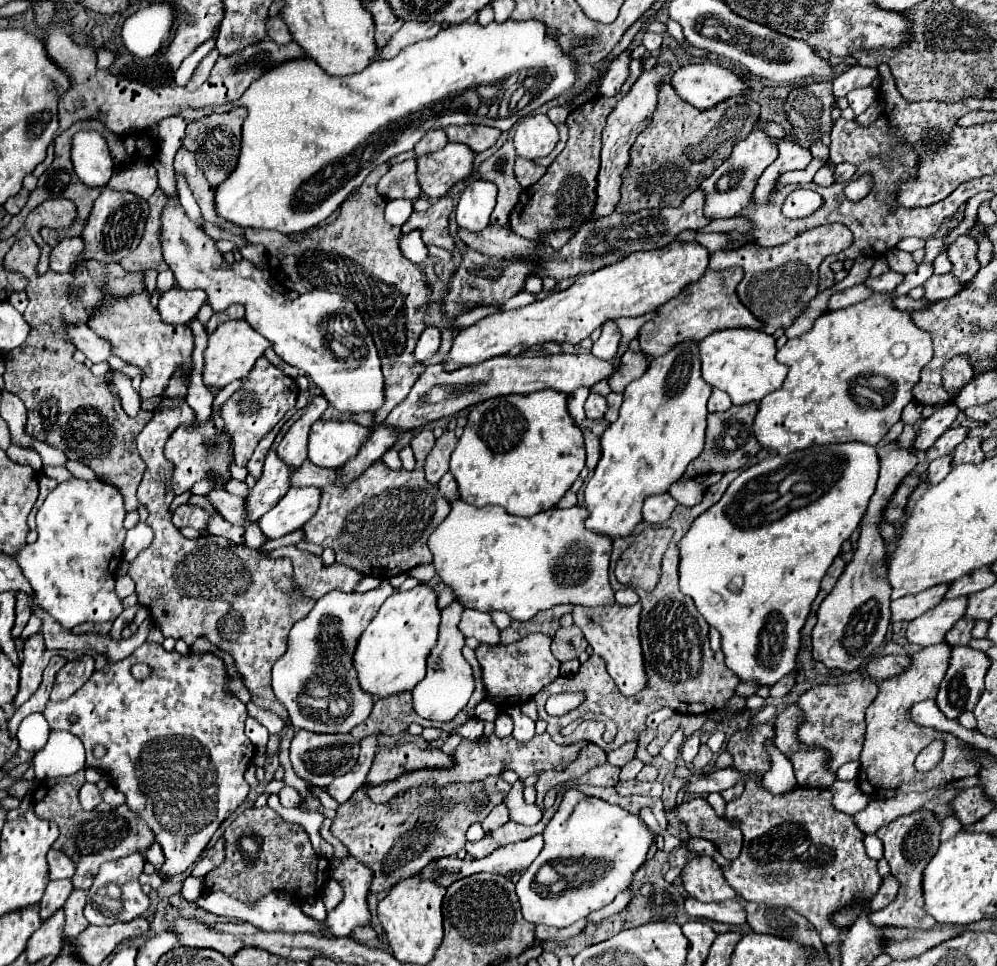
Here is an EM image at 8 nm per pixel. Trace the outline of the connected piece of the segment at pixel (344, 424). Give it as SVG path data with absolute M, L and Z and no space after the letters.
M319 419L311 425L307 457L317 467L337 469L357 455L357 449L369 435L369 429L353 421L325 421Z

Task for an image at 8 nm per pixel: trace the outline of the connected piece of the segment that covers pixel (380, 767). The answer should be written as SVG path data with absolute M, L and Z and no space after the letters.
M403 743L391 749L381 749L375 755L375 761L367 775L367 783L379 785L397 779L403 773L451 767L455 767L455 757L451 753L443 753L441 749L419 749L413 743Z

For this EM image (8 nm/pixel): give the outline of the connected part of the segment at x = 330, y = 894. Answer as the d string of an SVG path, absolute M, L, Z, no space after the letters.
M331 879L331 881L325 883L325 889L321 893L321 899L323 899L327 911L331 911L331 909L335 909L339 905L339 901L343 899L343 893L341 893L341 887L337 885L337 881Z

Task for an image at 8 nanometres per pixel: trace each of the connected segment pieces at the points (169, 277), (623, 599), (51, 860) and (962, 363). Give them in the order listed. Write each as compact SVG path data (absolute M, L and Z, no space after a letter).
M167 269L167 271L159 271L157 273L157 285L155 285L155 289L153 289L153 293L165 293L165 291L169 291L171 287L169 287L169 283L173 283L175 279L173 279L173 273Z
M627 587L627 589L621 589L621 591L615 593L615 601L621 603L621 605L635 605L639 601L639 597L637 597L635 589Z
M51 849L47 853L47 865L49 865L49 879L71 879L73 877L73 861L65 857L65 853Z
M955 355L947 367L942 371L942 383L945 389L951 393L953 400L955 395L961 391L961 387L965 383L969 383L973 379L973 369L969 363L967 355Z

